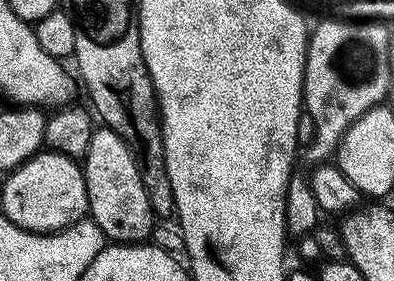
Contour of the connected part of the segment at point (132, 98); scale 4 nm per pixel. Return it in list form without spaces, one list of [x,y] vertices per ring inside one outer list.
[[[138,29],[124,31],[118,39],[113,40],[113,44],[108,45],[97,44],[94,36],[78,33],[73,60],[78,61],[77,76],[80,81],[82,76],[82,81],[90,92],[89,104],[97,120],[103,126],[116,131],[137,154],[140,179],[148,191],[148,203],[155,218],[173,218],[176,213],[174,192],[172,179],[168,179],[158,95],[154,91],[154,80],[151,79],[148,67],[144,63]]]

